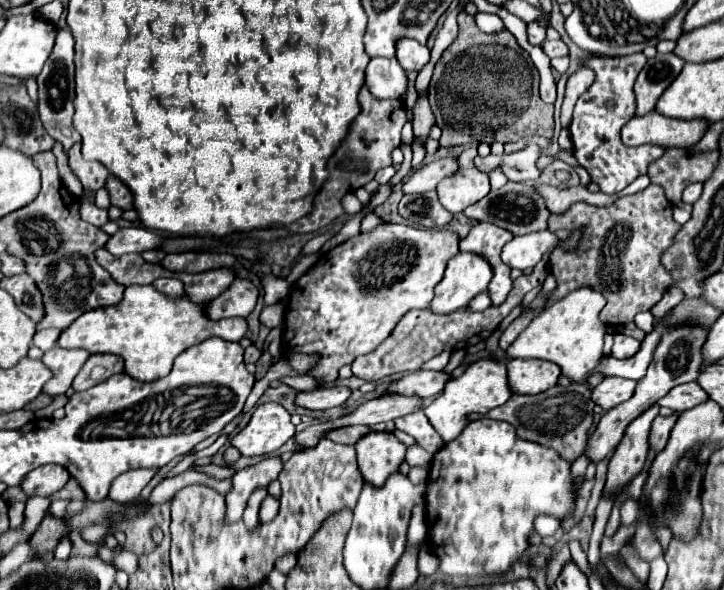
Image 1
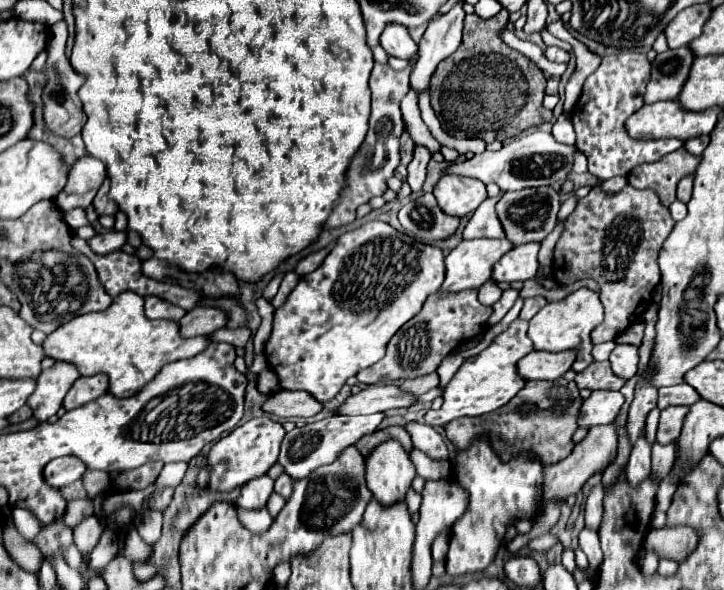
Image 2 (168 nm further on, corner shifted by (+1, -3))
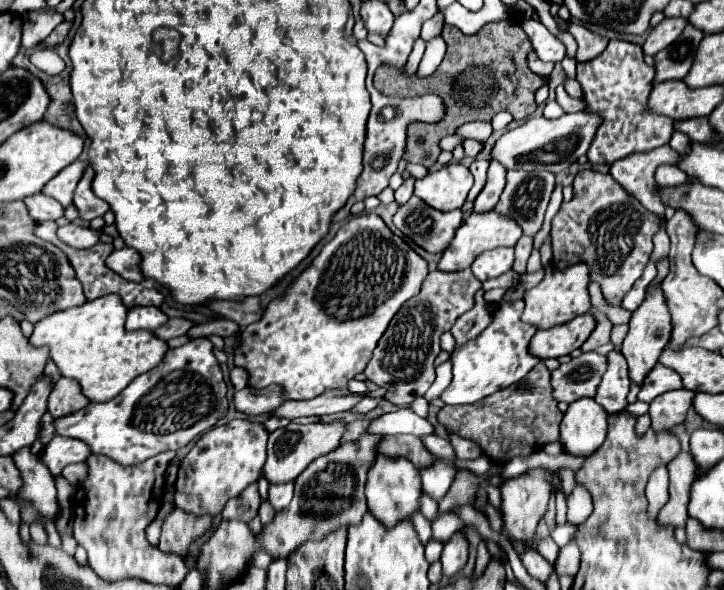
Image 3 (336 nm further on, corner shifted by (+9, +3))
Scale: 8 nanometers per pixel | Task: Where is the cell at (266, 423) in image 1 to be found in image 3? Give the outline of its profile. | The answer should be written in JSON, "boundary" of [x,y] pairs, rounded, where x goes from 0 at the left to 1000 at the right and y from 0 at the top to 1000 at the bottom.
{"boundary":[[[319,712],[311,722],[286,729],[253,776],[242,817],[242,858],[267,875],[300,875],[308,854],[355,817],[366,786],[369,729],[344,712]]]}

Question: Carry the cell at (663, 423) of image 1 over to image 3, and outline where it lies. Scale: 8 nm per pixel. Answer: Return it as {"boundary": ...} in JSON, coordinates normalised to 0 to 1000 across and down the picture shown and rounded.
{"boundary":[[[927,661],[916,671],[907,671],[896,688],[899,705],[899,725],[902,729],[927,729],[930,722],[941,719],[949,705],[949,695],[954,692],[954,681],[960,675],[960,664],[954,661]]]}

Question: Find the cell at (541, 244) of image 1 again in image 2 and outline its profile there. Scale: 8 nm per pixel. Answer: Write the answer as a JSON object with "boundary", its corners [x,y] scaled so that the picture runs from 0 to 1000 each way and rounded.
{"boundary":[[[744,410],[720,414],[720,417],[706,420],[681,451],[678,475],[684,475],[684,478],[711,478],[711,475],[725,478],[725,475],[731,475],[733,468],[739,468],[742,454],[744,454],[742,431],[744,431]]]}

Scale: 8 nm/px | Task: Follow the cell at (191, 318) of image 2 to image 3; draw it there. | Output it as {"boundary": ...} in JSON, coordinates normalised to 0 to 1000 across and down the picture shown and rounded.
{"boundary":[[[236,539],[231,549],[225,549],[222,556],[217,556],[211,566],[222,576],[236,576],[236,573],[244,573],[244,569],[253,569],[267,549],[256,539]]]}

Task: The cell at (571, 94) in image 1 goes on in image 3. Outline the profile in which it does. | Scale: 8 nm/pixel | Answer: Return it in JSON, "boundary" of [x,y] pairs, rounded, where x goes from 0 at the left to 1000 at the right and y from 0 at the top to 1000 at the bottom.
{"boundary":[[[789,41],[789,58],[791,58],[791,64],[800,75],[800,81],[797,81],[797,105],[819,102],[838,81],[838,64],[827,61],[827,58],[819,58],[808,44]]]}

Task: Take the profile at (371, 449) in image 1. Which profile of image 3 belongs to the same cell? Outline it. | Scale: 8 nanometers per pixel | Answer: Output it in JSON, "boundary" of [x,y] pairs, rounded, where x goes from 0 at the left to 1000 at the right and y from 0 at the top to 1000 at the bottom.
{"boundary":[[[523,773],[521,783],[515,786],[515,793],[510,797],[507,807],[507,824],[504,824],[504,844],[507,844],[507,858],[510,868],[532,892],[532,895],[543,895],[546,888],[565,881],[579,861],[579,841],[581,841],[584,827],[581,827],[581,803],[579,797],[559,776],[548,776],[540,780],[535,773]]]}

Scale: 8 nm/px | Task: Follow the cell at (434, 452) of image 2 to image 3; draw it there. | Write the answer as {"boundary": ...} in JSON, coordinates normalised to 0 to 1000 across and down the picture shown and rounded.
{"boundary":[[[595,736],[595,739],[587,739],[584,742],[584,753],[593,766],[598,766],[604,776],[617,776],[617,780],[628,780],[628,763],[626,756],[620,753],[620,746],[604,739],[604,736]]]}

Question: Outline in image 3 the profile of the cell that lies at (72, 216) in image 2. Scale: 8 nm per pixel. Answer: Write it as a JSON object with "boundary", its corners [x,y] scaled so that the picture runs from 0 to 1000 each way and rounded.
{"boundary":[[[48,329],[48,332],[37,332],[35,339],[37,359],[48,376],[59,376],[59,373],[79,373],[87,366],[87,349],[79,346],[79,339],[62,332],[62,329]]]}

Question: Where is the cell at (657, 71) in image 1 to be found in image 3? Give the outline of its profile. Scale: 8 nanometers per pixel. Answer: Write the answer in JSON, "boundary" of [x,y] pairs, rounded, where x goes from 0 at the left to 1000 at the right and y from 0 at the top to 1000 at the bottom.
{"boundary":[[[949,41],[943,61],[938,61],[932,75],[921,78],[905,95],[905,122],[907,122],[905,139],[943,136],[954,119],[963,78],[971,68],[971,61],[974,61],[971,51],[960,47],[957,41]]]}

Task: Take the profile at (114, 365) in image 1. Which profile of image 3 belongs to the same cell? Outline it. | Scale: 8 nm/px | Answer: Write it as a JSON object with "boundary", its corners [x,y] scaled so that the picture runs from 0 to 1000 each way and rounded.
{"boundary":[[[81,641],[73,664],[68,668],[68,702],[84,708],[117,692],[123,678],[112,668],[112,658],[98,641]]]}

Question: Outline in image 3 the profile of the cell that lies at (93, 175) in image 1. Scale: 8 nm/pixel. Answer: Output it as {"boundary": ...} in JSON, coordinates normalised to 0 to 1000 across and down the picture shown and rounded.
{"boundary":[[[104,271],[101,278],[95,278],[93,285],[87,285],[76,302],[70,302],[62,315],[59,315],[59,329],[76,336],[87,353],[93,353],[101,342],[101,322],[117,288],[120,275]]]}

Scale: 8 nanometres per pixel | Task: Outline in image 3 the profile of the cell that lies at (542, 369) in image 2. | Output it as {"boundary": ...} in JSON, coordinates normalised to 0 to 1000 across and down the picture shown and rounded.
{"boundary":[[[816,529],[797,536],[789,549],[772,549],[772,556],[758,556],[756,563],[744,559],[733,576],[733,600],[744,603],[747,610],[780,603],[797,590],[816,569],[822,559],[822,539]]]}

